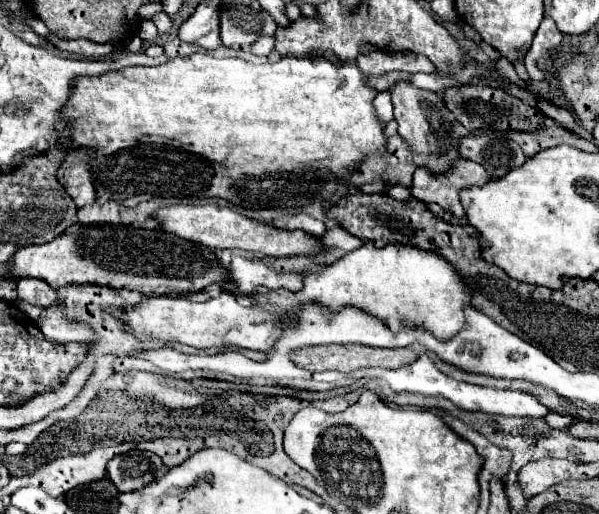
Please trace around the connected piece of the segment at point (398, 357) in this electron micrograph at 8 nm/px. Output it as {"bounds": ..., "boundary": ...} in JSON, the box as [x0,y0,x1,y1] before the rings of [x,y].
{"bounds":[289,343,425,371],"boundary":[[[347,343],[347,345],[317,345],[317,347],[303,347],[295,349],[289,357],[291,361],[307,371],[325,371],[325,369],[337,369],[337,371],[353,371],[359,367],[387,367],[387,369],[399,369],[415,363],[415,359],[425,351],[423,345],[413,343],[409,347],[401,349],[371,349],[367,345],[359,343]]]}

